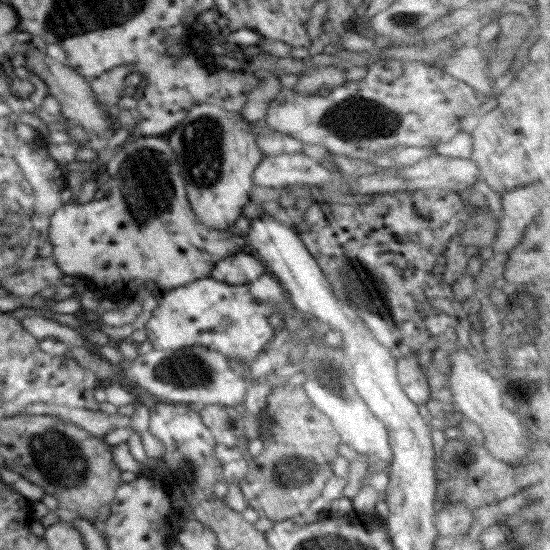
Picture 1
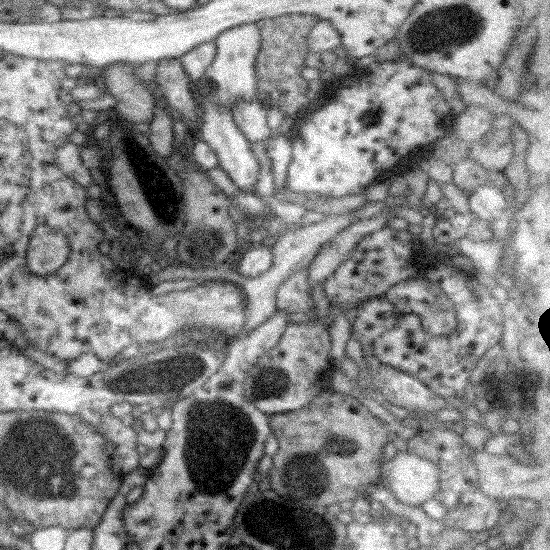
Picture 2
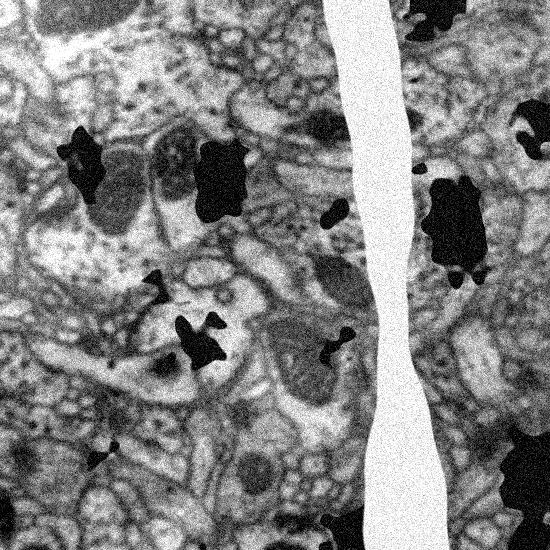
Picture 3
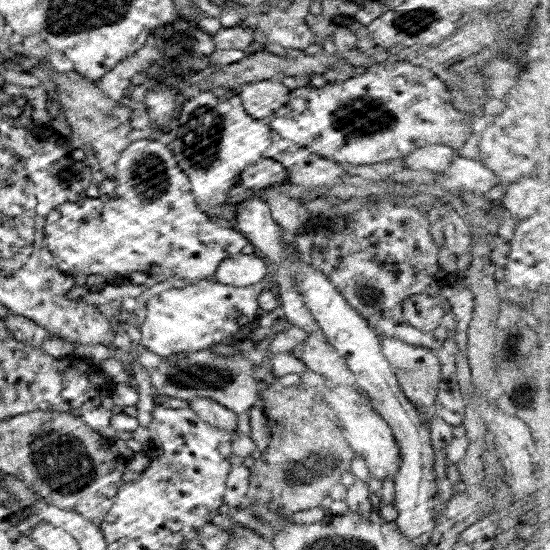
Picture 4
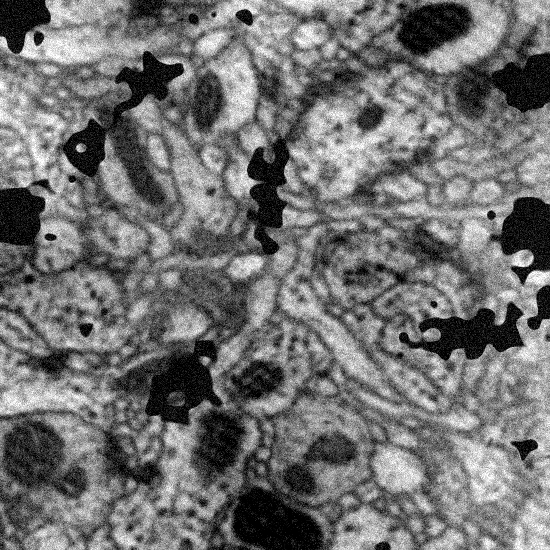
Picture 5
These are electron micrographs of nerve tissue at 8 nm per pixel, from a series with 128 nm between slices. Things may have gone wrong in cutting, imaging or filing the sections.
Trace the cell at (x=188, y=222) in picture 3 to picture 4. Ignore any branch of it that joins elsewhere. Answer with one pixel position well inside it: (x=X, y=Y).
(x=217, y=138)

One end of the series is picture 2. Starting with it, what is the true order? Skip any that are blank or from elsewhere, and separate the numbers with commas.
2, 5, 4, 1, 3

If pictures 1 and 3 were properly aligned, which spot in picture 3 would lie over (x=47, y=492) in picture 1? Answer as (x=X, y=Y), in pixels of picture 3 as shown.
(x=13, y=496)

